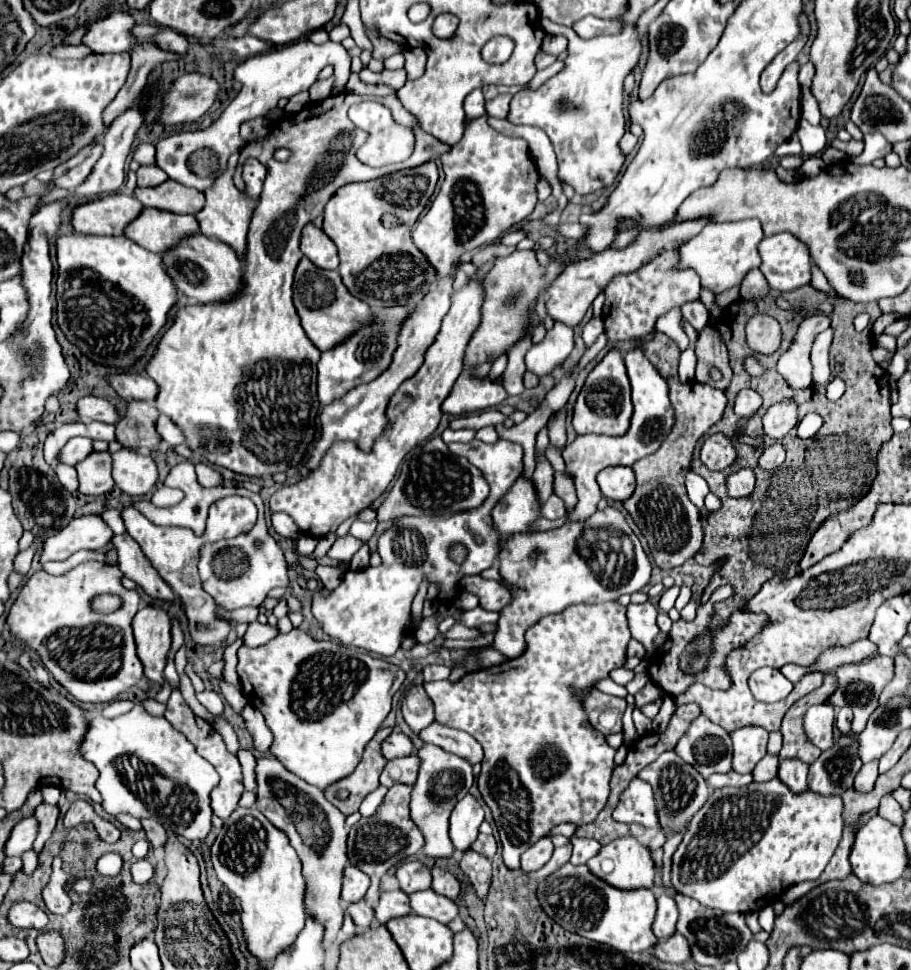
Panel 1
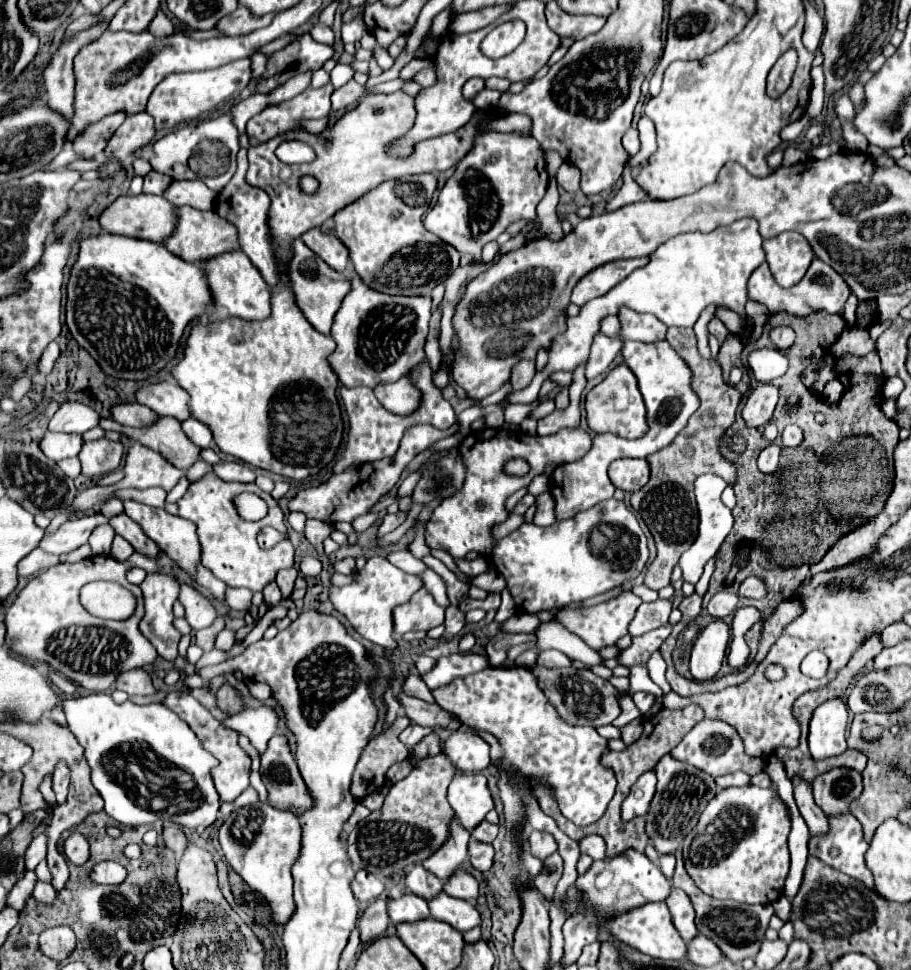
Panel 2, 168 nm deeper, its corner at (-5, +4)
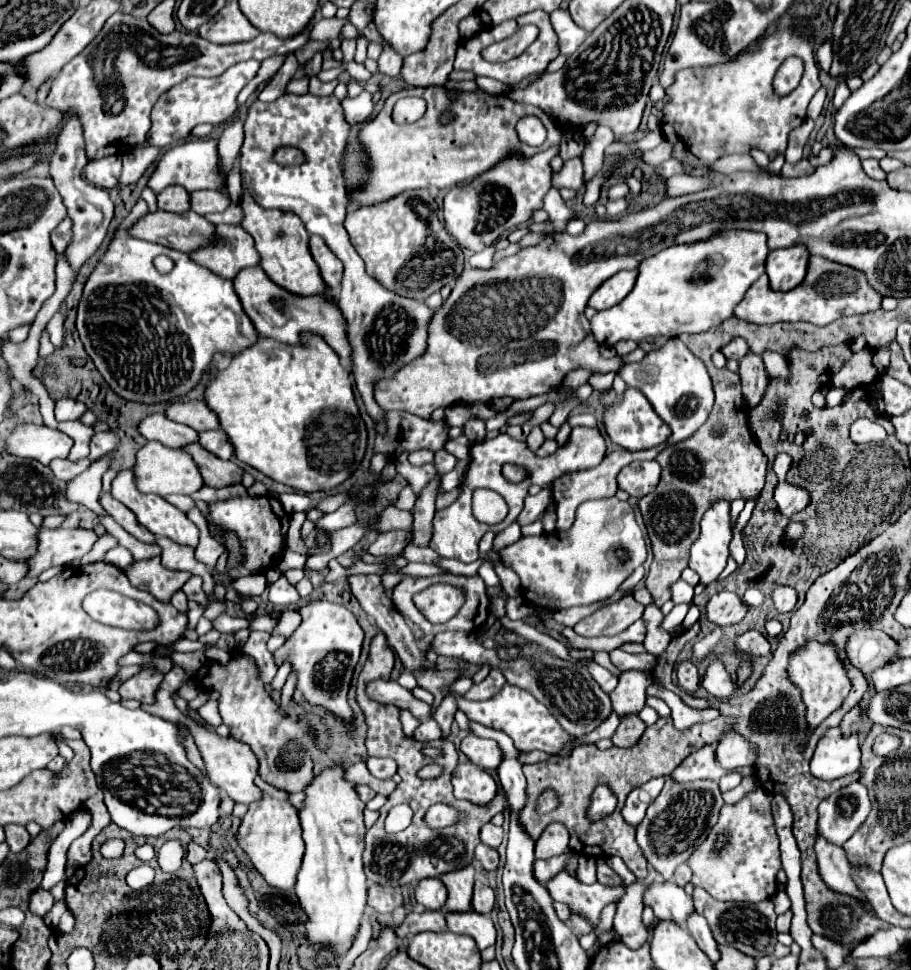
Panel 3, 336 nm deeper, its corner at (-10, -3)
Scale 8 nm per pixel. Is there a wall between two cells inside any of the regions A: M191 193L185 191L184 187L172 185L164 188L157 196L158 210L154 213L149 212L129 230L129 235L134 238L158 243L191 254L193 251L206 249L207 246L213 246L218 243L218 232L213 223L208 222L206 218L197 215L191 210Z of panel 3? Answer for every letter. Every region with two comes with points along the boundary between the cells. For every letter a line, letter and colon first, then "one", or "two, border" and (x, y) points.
A: two, border (158, 210), (168, 210), (173, 213), (190, 210)

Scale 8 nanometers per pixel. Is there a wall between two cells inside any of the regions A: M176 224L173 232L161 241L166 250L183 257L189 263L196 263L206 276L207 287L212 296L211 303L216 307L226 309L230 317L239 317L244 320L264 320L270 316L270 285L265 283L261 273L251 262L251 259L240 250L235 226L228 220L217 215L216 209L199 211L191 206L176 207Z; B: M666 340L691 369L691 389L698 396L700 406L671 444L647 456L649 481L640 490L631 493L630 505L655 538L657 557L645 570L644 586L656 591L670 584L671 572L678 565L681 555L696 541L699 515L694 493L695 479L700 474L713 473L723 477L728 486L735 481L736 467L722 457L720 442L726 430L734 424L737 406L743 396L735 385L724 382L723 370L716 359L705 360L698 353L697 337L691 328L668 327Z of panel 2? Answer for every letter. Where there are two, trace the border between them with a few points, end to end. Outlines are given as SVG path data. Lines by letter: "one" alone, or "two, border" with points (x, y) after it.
A: two, border (239, 249), (233, 248), (222, 251), (218, 254), (204, 257), (196, 263)
B: one

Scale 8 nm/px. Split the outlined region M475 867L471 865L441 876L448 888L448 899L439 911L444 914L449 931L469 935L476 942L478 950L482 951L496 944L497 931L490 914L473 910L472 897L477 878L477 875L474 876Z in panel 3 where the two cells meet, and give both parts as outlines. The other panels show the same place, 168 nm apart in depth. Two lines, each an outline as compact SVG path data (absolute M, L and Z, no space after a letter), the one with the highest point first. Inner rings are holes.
M471 865L441 876L448 888L448 899L446 904L440 908L440 914L448 916L449 914L463 914L473 911L472 897L477 878L477 875L474 876L475 867L476 865Z
M473 910L463 914L449 914L445 919L449 931L469 935L476 942L478 950L482 951L496 944L496 926L490 916L490 914L484 915Z

